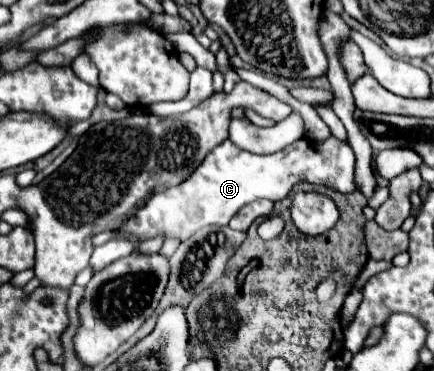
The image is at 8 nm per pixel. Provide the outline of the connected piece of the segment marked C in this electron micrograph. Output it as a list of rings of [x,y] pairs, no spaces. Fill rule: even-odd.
[[[330,137],[322,143],[300,139],[288,145],[286,149],[270,155],[240,151],[236,149],[236,145],[232,145],[232,141],[224,141],[202,161],[202,165],[184,183],[170,187],[166,191],[154,193],[144,203],[144,207],[140,207],[130,219],[124,221],[124,225],[116,229],[122,235],[120,239],[112,239],[94,249],[90,265],[96,271],[100,271],[112,261],[134,253],[138,243],[154,239],[158,235],[162,235],[164,239],[188,241],[202,227],[208,227],[208,225],[224,227],[244,205],[256,199],[280,201],[288,195],[288,191],[296,183],[324,185],[344,195],[354,193],[358,191],[354,171],[356,171],[356,155],[352,147],[344,141],[338,141],[336,137]],[[124,235],[138,237],[138,241],[136,243],[128,241],[128,237]]]

